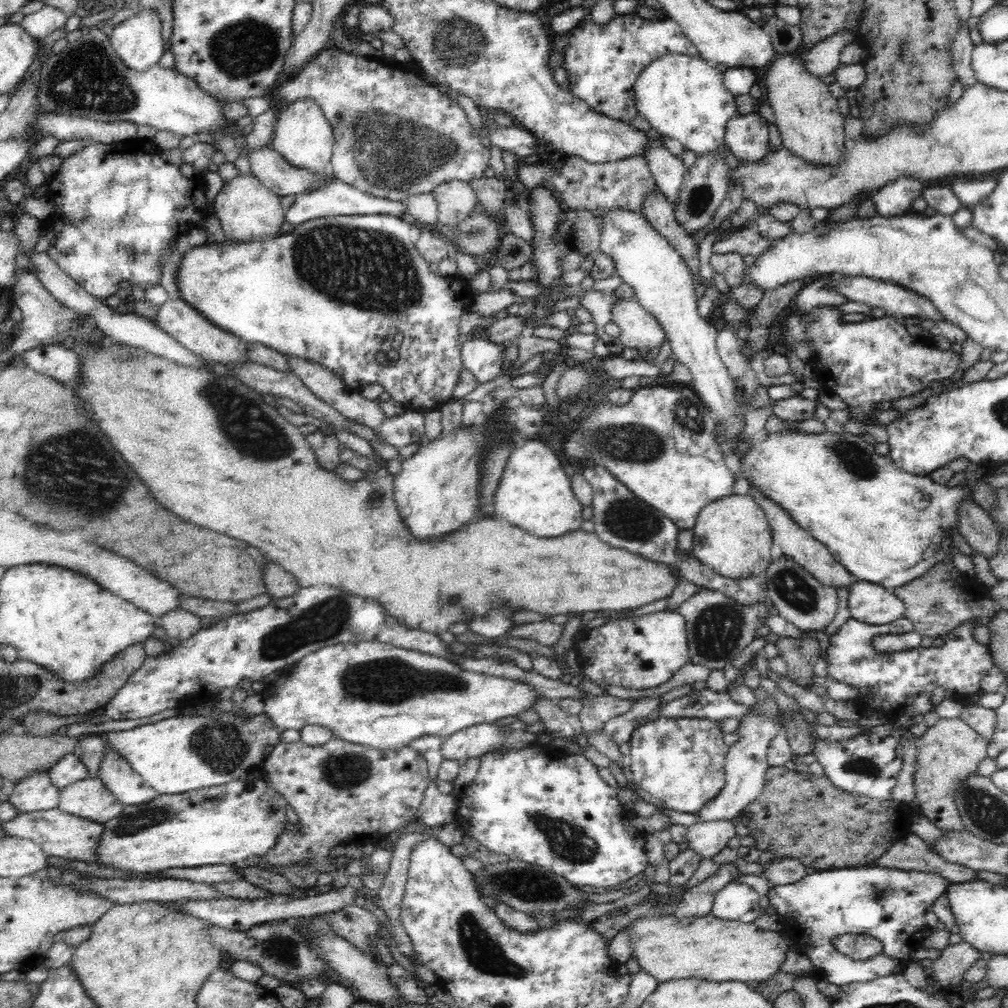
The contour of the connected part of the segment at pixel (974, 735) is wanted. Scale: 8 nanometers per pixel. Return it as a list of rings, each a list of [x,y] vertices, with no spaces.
[[[960,717],[951,720],[941,718],[920,737],[915,739],[917,746],[916,768],[912,778],[914,778],[915,797],[923,816],[928,817],[938,828],[945,830],[967,830],[962,817],[956,807],[954,794],[956,790],[964,784],[964,780],[972,774],[976,774],[978,764],[988,756],[987,746],[989,741],[980,736],[974,729],[970,728]]]

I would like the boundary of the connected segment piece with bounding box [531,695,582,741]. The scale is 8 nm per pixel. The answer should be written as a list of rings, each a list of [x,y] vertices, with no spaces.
[[[540,695],[539,699],[532,703],[531,709],[538,713],[546,730],[554,736],[574,741],[576,736],[582,735],[579,716],[566,715],[556,701]]]

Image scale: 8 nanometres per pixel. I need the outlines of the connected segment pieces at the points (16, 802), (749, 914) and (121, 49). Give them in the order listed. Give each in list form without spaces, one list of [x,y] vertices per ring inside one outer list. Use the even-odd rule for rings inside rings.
[[[42,771],[16,784],[9,801],[19,810],[18,814],[43,811],[58,806],[59,794],[60,789],[52,784],[49,771]]]
[[[730,881],[717,892],[711,908],[712,916],[753,923],[763,915],[758,905],[759,897],[758,893],[745,883]]]
[[[140,8],[134,16],[118,23],[109,37],[118,58],[131,70],[146,70],[159,64],[166,41],[163,37],[163,22],[151,8]]]

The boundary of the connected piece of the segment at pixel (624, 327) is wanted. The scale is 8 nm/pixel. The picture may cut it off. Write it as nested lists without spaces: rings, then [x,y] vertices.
[[[620,298],[614,304],[612,321],[620,327],[619,338],[626,347],[627,354],[646,348],[650,356],[653,356],[667,340],[662,325],[634,298]]]

